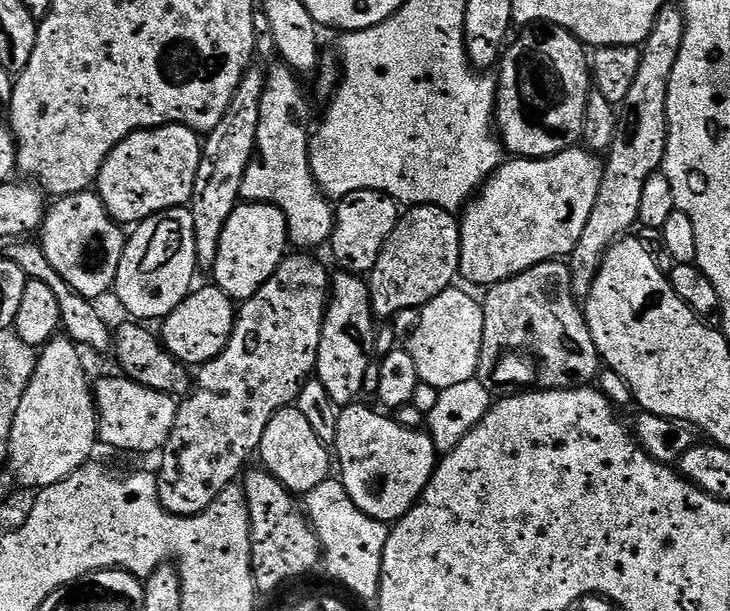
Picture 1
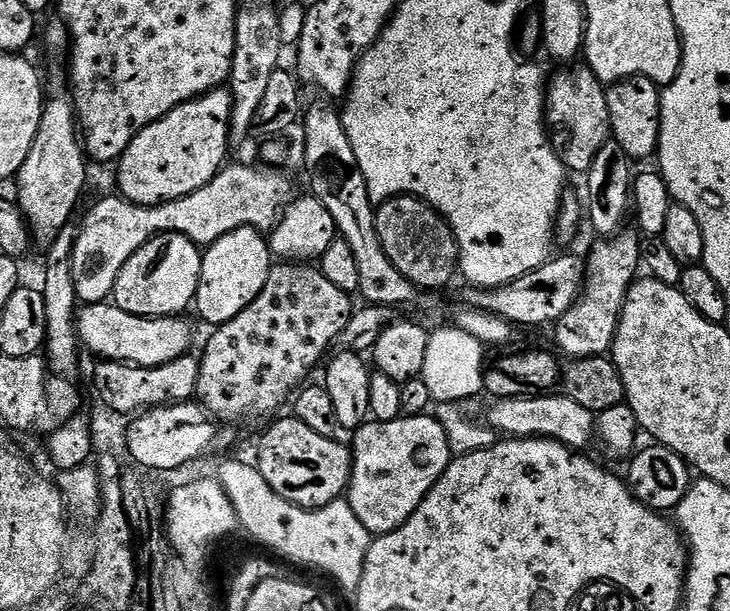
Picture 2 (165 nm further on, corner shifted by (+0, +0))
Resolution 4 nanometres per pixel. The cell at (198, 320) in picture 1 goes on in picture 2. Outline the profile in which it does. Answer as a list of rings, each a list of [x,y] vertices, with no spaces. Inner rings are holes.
[[[114,302],[102,304],[84,304],[76,318],[76,330],[80,343],[103,360],[121,360],[124,364],[137,364],[143,368],[162,366],[166,362],[174,362],[179,356],[189,355],[192,344],[192,328],[184,321],[183,315],[178,316],[135,316],[122,310]]]

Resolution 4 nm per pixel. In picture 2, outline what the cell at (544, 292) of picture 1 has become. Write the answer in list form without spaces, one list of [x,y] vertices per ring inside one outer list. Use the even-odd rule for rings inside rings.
[[[520,352],[517,356],[504,356],[500,360],[500,372],[512,380],[489,379],[486,388],[489,393],[497,392],[495,394],[497,397],[507,398],[521,395],[520,384],[525,384],[528,387],[525,389],[528,390],[552,390],[555,389],[552,387],[561,380],[564,383],[563,395],[574,398],[574,402],[586,406],[586,410],[590,410],[594,414],[625,403],[624,383],[620,372],[607,355],[581,356],[569,359],[567,363],[564,373],[560,376],[560,364],[548,352]]]

